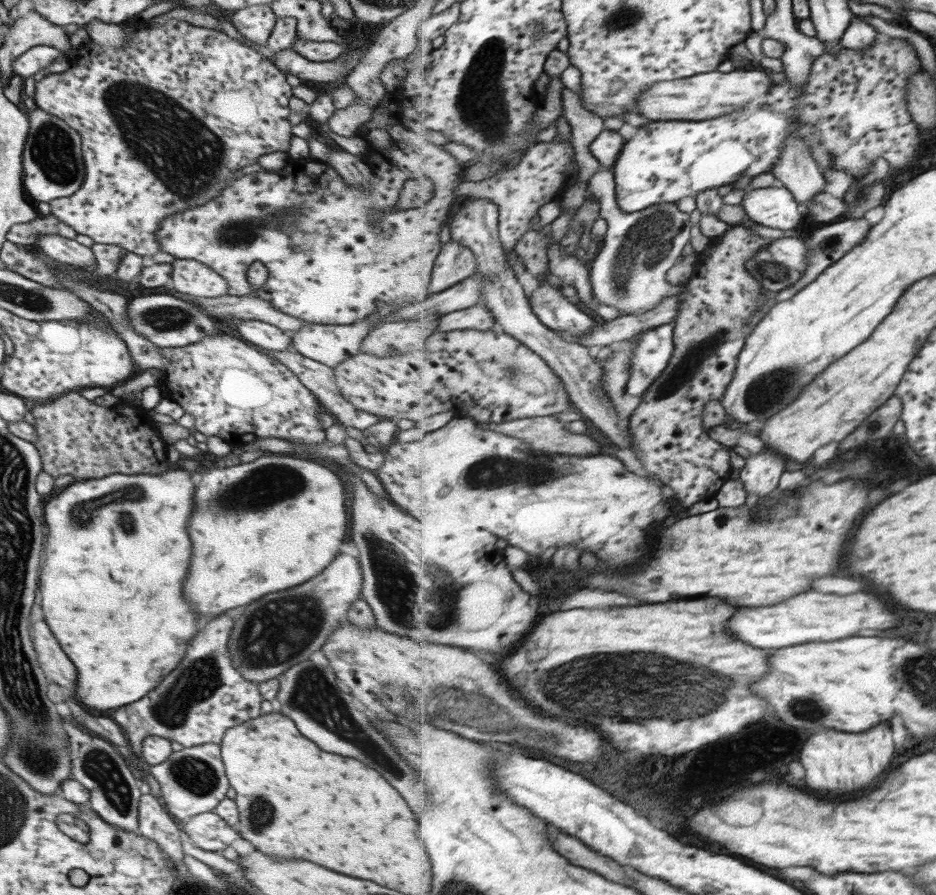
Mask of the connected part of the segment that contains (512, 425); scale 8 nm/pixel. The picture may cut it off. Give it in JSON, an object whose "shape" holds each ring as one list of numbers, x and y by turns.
{"shape":[[555,416,520,418,511,422,479,424,481,428,494,430,528,442,536,451,562,455,583,456,601,454,601,443,587,434,575,434,568,429,566,422]]}

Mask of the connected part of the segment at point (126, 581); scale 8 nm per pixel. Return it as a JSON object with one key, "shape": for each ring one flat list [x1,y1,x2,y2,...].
{"shape":[[168,470,162,473,133,473,124,475,113,473,101,478,91,478,87,480,75,480,63,487,57,495,51,495,47,501,42,503,44,512,42,513,42,522,44,522,44,540,43,544,43,566,39,572,38,580,39,596,41,596,41,610,45,616,45,622,49,630,53,632,55,640,61,644,61,650,69,656,73,666,77,668,77,698,87,706,95,710,116,709,130,705,132,702,145,696,147,692,153,690,165,674,169,674,177,662,185,654,183,638,189,642,197,632,198,617,192,604,181,596,183,593,183,581,186,574,191,556,191,542,187,536,187,521,192,514,194,507,193,493,195,485,191,482,189,474,183,470]]}

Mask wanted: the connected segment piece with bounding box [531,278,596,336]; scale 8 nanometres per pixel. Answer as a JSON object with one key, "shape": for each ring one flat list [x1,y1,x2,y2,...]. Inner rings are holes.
{"shape":[[545,278,539,280,531,304,541,322,550,330,584,336,595,327,593,318,577,308,575,303,564,295,562,287,553,287,546,283]]}

